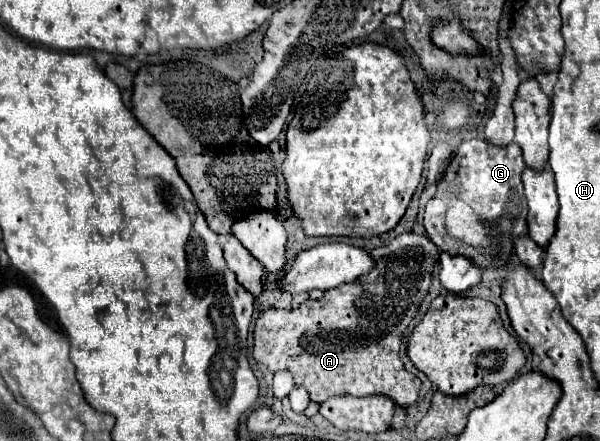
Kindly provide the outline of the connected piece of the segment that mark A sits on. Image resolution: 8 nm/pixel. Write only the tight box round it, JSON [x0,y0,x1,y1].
[253,234,439,408]

